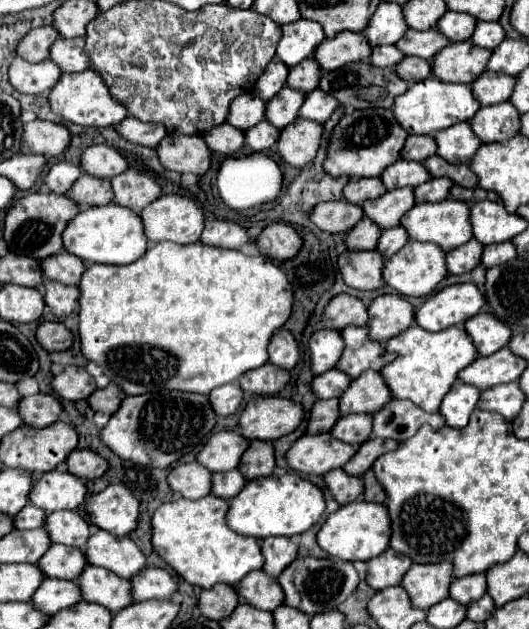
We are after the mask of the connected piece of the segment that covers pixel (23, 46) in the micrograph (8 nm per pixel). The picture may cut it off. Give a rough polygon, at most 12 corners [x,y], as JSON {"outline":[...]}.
{"outline":[[34,28],[18,42],[16,54],[26,62],[42,62],[58,32]]}

